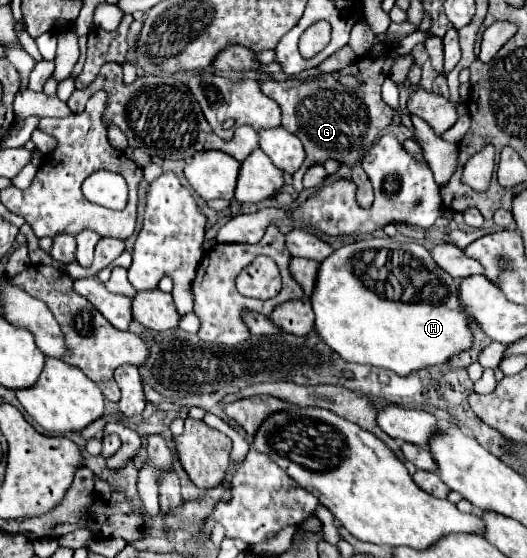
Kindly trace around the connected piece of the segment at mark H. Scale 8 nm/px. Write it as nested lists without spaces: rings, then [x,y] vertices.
[[[384,239],[358,241],[336,249],[320,263],[310,297],[316,315],[314,331],[318,337],[346,361],[390,369],[398,375],[444,363],[452,355],[468,349],[472,345],[472,331],[458,299],[458,281],[446,273],[440,271],[440,283],[448,287],[448,295],[438,303],[382,299],[362,283],[354,271],[354,257],[364,249],[382,249],[384,245]]]

